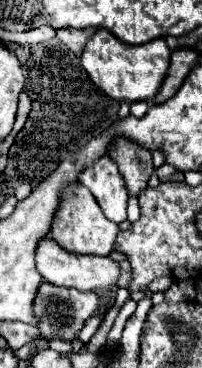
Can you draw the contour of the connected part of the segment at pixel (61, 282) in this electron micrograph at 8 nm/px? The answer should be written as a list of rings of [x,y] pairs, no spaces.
[[[43,237],[39,241],[35,249],[35,265],[47,283],[57,285],[57,287],[75,287],[79,291],[95,291],[95,289],[109,291],[111,287],[115,287],[117,277],[119,277],[119,265],[113,259],[95,257],[95,255],[81,257],[77,253],[69,253],[61,249],[51,237]]]

